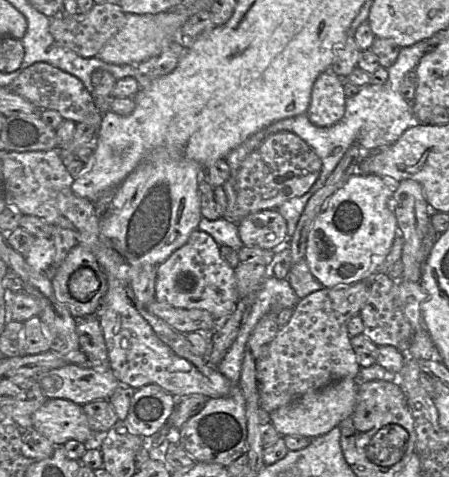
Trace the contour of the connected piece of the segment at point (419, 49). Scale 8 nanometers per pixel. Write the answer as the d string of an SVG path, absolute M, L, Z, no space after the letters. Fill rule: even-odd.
M420 41L410 47L401 48L396 62L388 68L389 76L387 82L380 86L367 85L361 88L354 97L346 99L345 114L335 125L325 128L318 127L310 122L307 114L302 114L270 124L249 136L243 143L233 149L225 158L230 169L230 175L223 184L227 198L227 208L223 218L236 224L240 221L235 185L242 161L269 136L278 132L288 131L303 139L316 152L322 162L320 176L313 187L305 195L292 198L276 209L286 220L288 239L291 239L308 200L324 187L328 178L353 144L358 144L365 153L372 153L392 145L407 129L419 124L414 114L412 103L406 101L401 95L401 82L408 72L416 69L421 58L425 55L425 47L426 42Z

